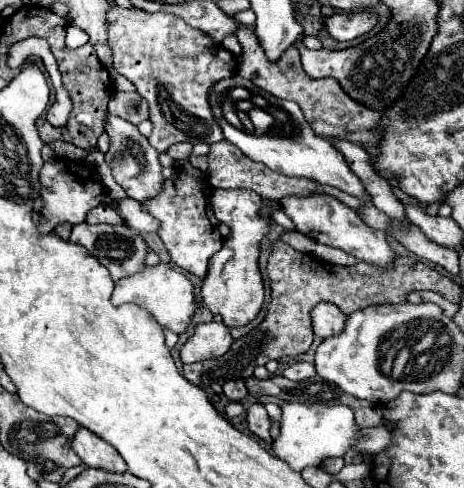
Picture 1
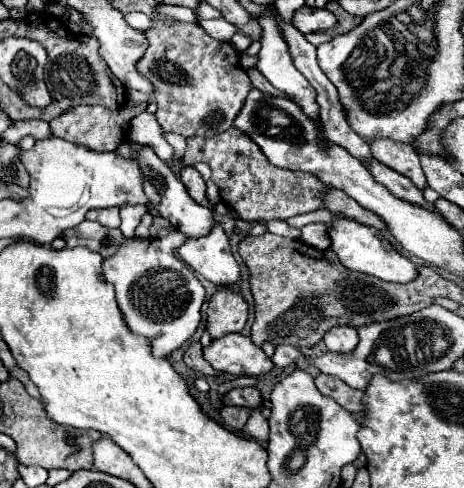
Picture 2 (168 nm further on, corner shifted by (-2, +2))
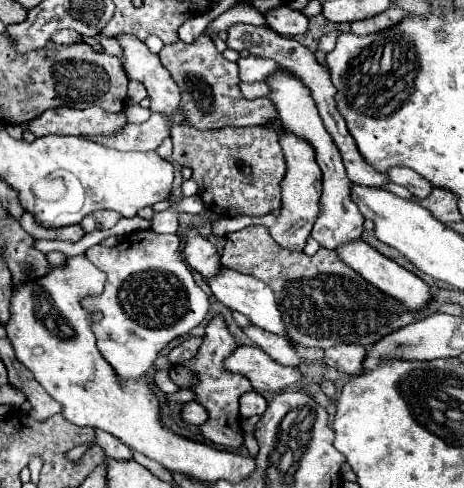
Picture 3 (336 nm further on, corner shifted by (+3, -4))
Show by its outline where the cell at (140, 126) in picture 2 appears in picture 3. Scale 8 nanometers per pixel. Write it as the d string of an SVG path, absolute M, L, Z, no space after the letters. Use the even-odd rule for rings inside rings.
M135 103L135 105L129 105L125 109L125 115L127 115L127 121L147 121L149 115L151 115L151 111L145 109L145 107L141 107L139 103Z

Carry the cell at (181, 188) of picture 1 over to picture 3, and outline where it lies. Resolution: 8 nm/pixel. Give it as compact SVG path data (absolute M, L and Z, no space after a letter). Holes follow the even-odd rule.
M227 267L221 269L221 273L215 277L215 279L205 279L207 285L211 287L213 295L225 303L229 309L235 309L239 313L243 313L253 325L269 331L269 333L275 333L283 339L287 339L291 343L291 347L297 347L297 343L287 335L287 327L283 323L283 317L281 317L281 311L277 309L277 303L275 303L275 297L273 297L273 291L269 285L265 285L263 281L255 279L255 277L249 277L249 275L243 275L243 273L237 273L237 271L231 271Z

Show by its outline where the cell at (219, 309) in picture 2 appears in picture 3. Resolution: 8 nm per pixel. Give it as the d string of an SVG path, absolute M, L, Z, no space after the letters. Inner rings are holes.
M215 315L213 321L207 325L207 335L195 355L195 359L191 359L191 363L177 363L173 367L187 367L191 373L195 373L197 381L191 387L191 391L195 393L195 401L199 405L205 407L207 411L207 421L199 427L203 437L207 441L211 441L213 445L223 445L229 449L237 449L243 445L243 433L241 433L241 423L239 423L239 397L247 391L253 391L249 379L245 375L239 373L231 373L223 367L223 359L227 359L227 355L231 355L235 351L235 339L231 337L225 319L221 315Z

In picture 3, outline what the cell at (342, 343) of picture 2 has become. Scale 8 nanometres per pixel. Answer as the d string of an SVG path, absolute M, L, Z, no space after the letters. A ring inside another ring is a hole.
M335 345L335 347L325 351L323 361L329 367L333 367L333 369L345 373L345 375L355 377L355 375L363 373L365 355L367 355L365 347L359 347L359 345Z

